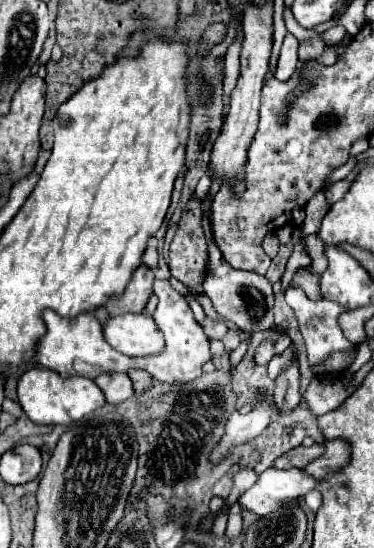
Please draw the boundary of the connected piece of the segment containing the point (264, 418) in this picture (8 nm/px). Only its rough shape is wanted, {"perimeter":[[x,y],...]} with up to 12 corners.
{"perimeter":[[276,401],[252,409],[248,415],[234,411],[226,423],[222,443],[214,449],[218,463],[234,445],[260,435],[272,415]]}

